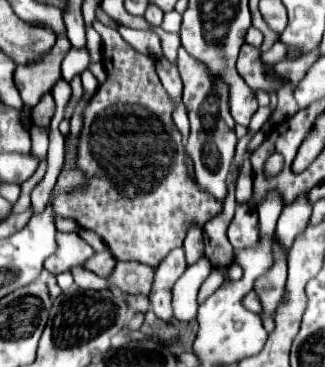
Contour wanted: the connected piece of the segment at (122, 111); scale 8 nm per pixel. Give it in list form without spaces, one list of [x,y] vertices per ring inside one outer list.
[[[93,21],[93,29],[103,39],[103,67],[107,79],[83,111],[83,131],[77,141],[77,167],[87,177],[87,187],[81,191],[81,197],[69,197],[69,193],[57,195],[53,207],[61,217],[71,217],[79,227],[101,235],[115,259],[157,267],[169,251],[183,247],[189,227],[195,225],[203,229],[207,221],[223,211],[223,203],[215,203],[215,197],[205,193],[187,171],[183,139],[173,123],[175,105],[157,77],[155,59],[135,51],[117,29],[99,21]]]

